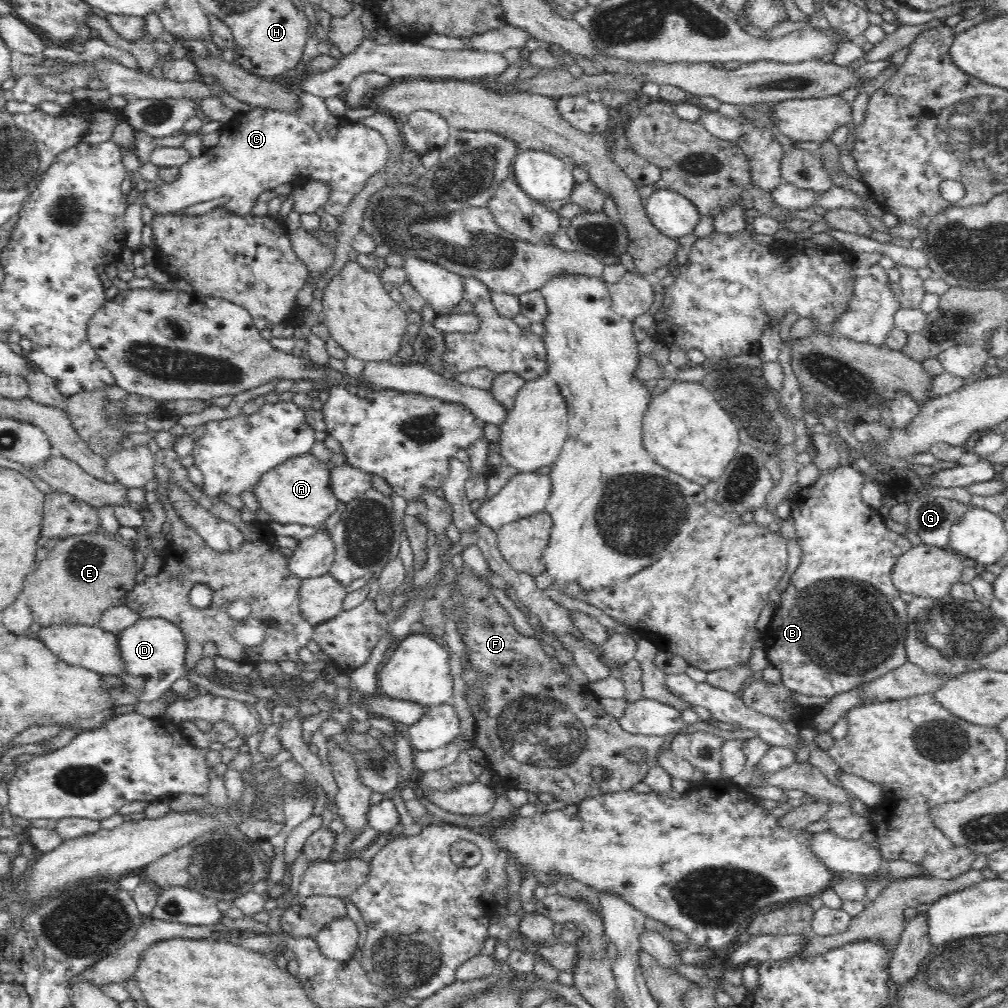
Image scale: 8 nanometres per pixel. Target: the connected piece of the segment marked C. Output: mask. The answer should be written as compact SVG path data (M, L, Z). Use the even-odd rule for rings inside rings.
M308 98L304 111L296 114L288 114L280 111L262 110L252 108L247 112L237 112L219 130L219 142L213 147L206 148L199 157L190 157L190 160L179 166L179 175L174 182L164 183L162 186L146 191L142 196L144 208L153 215L180 214L181 210L190 208L195 204L202 204L224 196L231 200L221 206L221 209L242 217L252 210L252 206L258 201L258 196L266 191L272 191L276 186L290 184L293 188L304 188L306 184L320 183L328 190L328 197L324 204L326 213L339 222L344 222L346 214L350 212L350 206L356 196L362 194L362 190L368 186L368 182L384 172L390 162L396 162L396 172L386 187L411 188L422 182L422 176L426 176L427 168L423 167L422 154L410 147L404 141L398 154L392 152L390 144L384 136L374 128L351 121L346 116L333 116L321 99Z

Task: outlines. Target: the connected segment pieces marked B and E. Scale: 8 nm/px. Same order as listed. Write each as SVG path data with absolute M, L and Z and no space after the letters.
M839 462L836 468L826 468L820 470L818 480L811 486L802 487L797 494L790 496L789 504L791 505L794 530L796 540L801 550L801 560L796 570L790 576L790 581L786 589L781 593L779 604L776 605L770 626L764 634L764 649L767 652L768 660L774 668L778 668L782 675L781 683L784 688L794 692L800 692L807 696L822 696L829 700L838 697L840 694L848 693L863 683L876 680L876 678L886 674L893 668L904 664L908 661L908 651L906 651L906 640L908 631L907 605L900 598L899 591L892 582L891 576L894 565L897 563L899 556L912 548L906 535L900 535L889 530L884 518L878 510L874 510L864 503L860 493L865 482L865 475L854 463Z
M101 533L70 536L55 543L50 554L24 580L23 592L28 597L35 627L54 623L98 625L100 615L109 608L125 604L128 593L135 588L136 560L132 549Z

